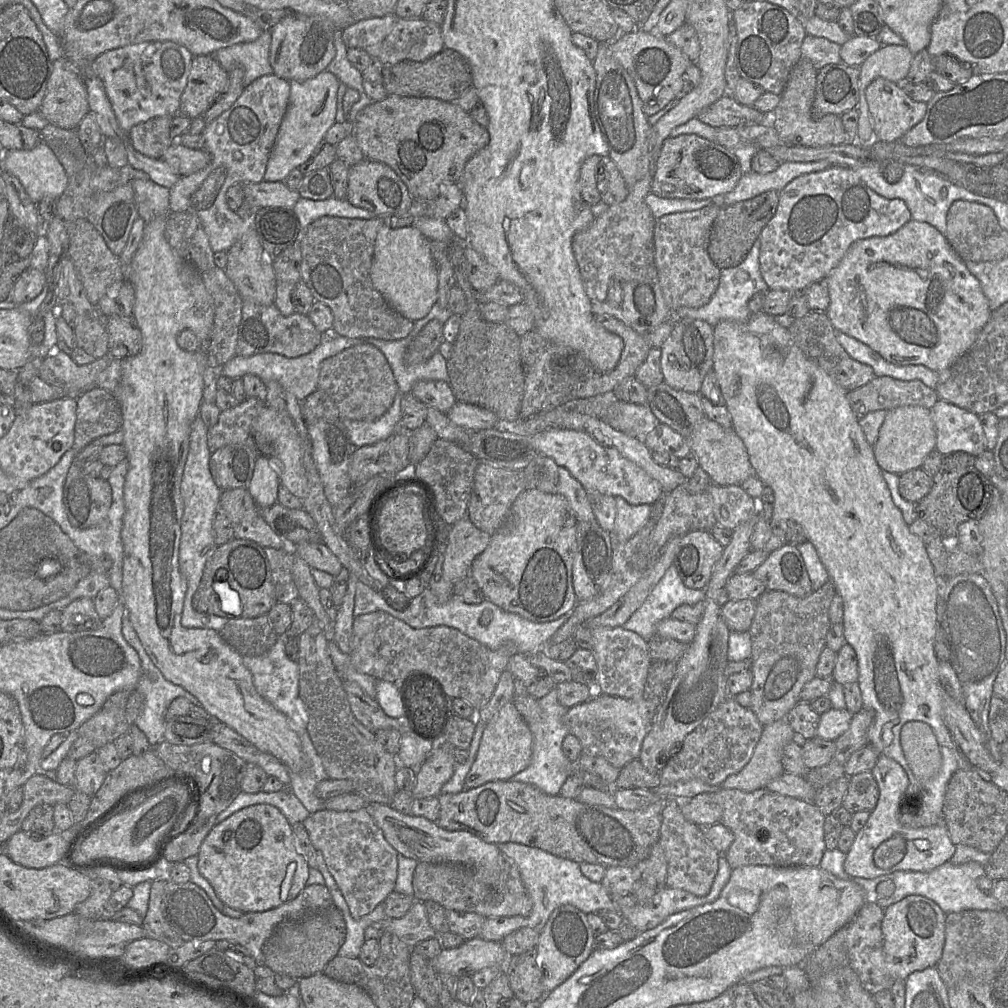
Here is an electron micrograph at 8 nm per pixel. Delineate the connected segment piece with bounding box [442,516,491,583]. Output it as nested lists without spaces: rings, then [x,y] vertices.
[[[467,516],[452,525],[442,564],[443,576],[457,583],[470,575],[474,559],[489,545],[491,535],[479,530]]]

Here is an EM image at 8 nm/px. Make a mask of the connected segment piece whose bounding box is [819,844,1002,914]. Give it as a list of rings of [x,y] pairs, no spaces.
[[[958,844],[951,859],[931,871],[899,870],[873,879],[866,879],[850,877],[844,870],[846,854],[839,849],[831,849],[824,852],[819,867],[837,878],[854,880],[864,889],[867,903],[876,903],[884,909],[909,895],[921,895],[934,901],[946,914],[965,910],[1002,911],[1002,906],[990,892],[982,891],[977,885],[977,879],[985,875],[985,865],[990,856],[991,854],[974,847]]]

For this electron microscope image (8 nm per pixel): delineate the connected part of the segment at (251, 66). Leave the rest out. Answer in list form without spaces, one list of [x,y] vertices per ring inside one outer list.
[[[270,31],[263,33],[254,41],[238,43],[216,51],[215,61],[225,70],[240,67],[244,71],[244,87],[254,80],[273,74],[273,68],[269,62],[271,45]]]

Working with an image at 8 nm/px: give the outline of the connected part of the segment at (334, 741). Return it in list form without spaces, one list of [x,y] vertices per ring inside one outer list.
[[[317,618],[297,640],[299,697],[308,714],[307,732],[322,760],[328,779],[350,780],[354,786],[352,793],[359,794],[368,804],[390,805],[398,791],[395,783],[397,758],[384,748],[375,733],[365,728],[353,715],[342,686],[342,678],[327,649],[329,640]]]

